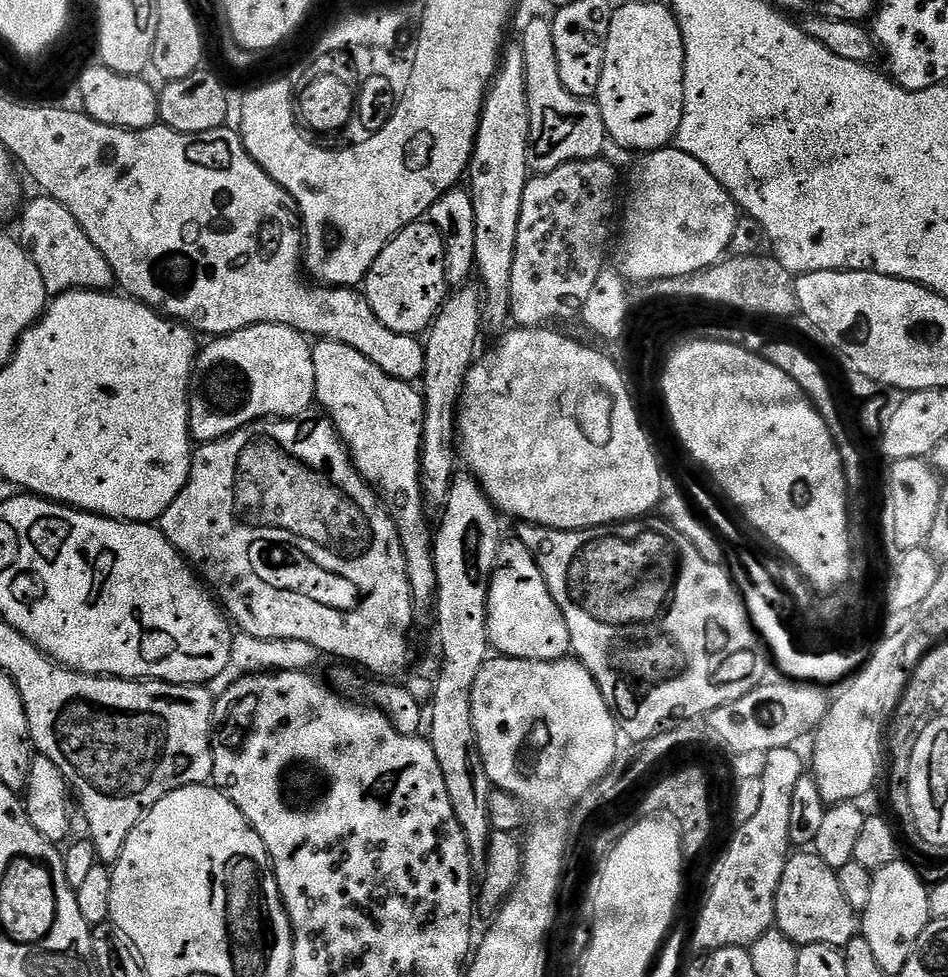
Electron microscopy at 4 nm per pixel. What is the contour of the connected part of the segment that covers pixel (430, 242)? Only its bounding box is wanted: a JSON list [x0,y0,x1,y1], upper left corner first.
[362,222,449,337]

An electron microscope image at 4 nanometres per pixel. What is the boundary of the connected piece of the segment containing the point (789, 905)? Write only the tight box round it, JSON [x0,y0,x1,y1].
[775,850,858,950]

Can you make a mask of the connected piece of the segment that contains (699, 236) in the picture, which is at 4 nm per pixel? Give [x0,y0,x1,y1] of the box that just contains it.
[619,146,742,282]

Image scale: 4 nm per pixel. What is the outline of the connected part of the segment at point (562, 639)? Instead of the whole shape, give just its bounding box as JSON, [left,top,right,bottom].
[488,539,572,660]

